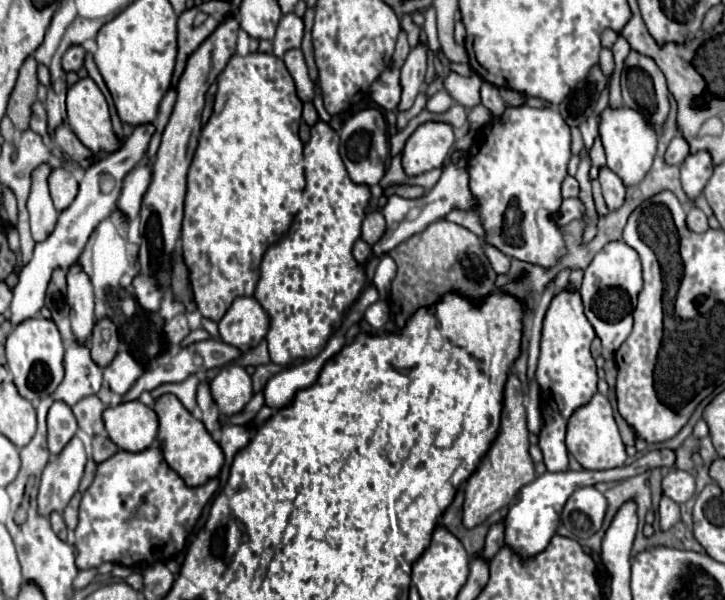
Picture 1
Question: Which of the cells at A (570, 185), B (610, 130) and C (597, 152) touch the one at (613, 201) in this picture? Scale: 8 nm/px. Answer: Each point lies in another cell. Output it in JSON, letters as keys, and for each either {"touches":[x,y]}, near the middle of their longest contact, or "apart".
{"A":"apart","B":{"touches":[616,175]},"C":{"touches":[599,171]}}

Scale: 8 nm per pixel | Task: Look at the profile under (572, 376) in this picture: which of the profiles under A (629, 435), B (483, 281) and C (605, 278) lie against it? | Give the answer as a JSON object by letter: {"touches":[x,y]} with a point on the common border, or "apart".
{"A":"apart","B":"apart","C":{"touches":[586,315]}}

